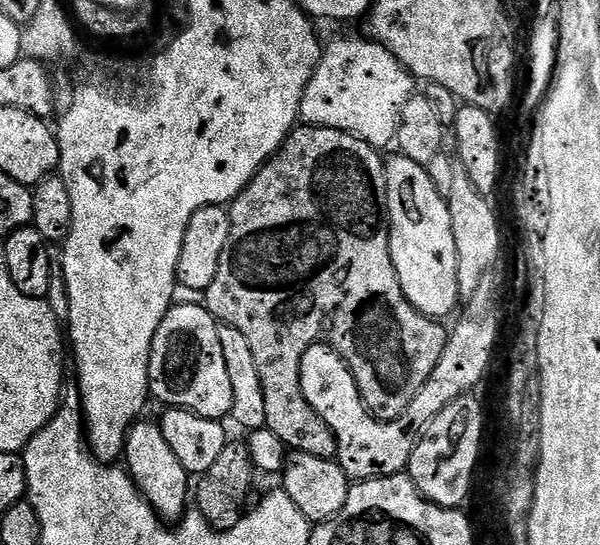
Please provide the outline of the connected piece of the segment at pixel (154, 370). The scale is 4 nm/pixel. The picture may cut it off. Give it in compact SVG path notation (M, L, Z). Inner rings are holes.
M181 302L174 303L170 308L169 313L163 318L163 322L159 322L159 330L155 330L155 338L151 342L151 358L149 359L149 390L152 399L158 400L161 406L168 406L170 408L182 408L188 412L199 414L208 420L224 421L231 413L231 377L227 374L227 361L223 358L223 346L219 346L219 322L210 314L209 309L205 307L204 303L197 302L197 304L181 304Z

